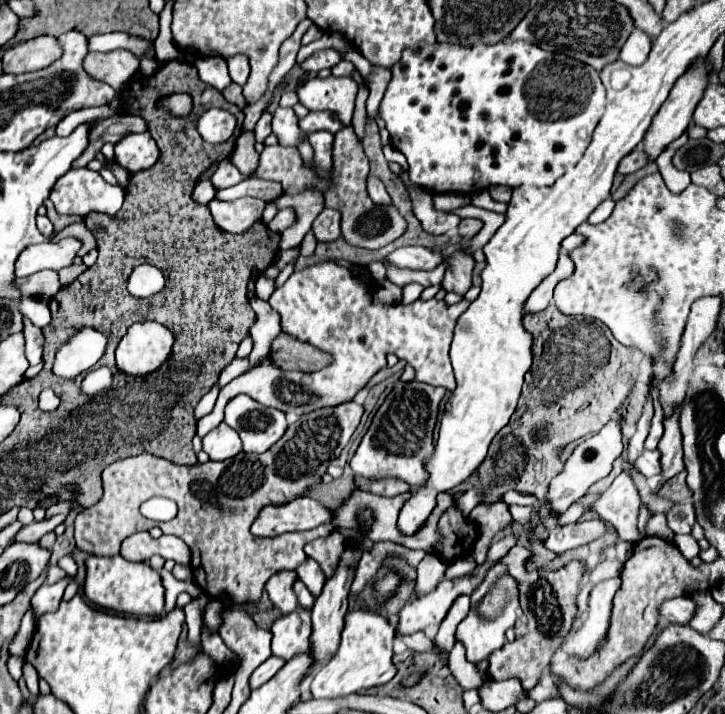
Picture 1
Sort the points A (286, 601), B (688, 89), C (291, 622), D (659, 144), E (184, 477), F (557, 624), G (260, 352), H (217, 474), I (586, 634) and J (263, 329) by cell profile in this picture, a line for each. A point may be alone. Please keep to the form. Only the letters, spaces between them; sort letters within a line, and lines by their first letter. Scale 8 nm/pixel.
A
B D
C
E H
F
G J
I

